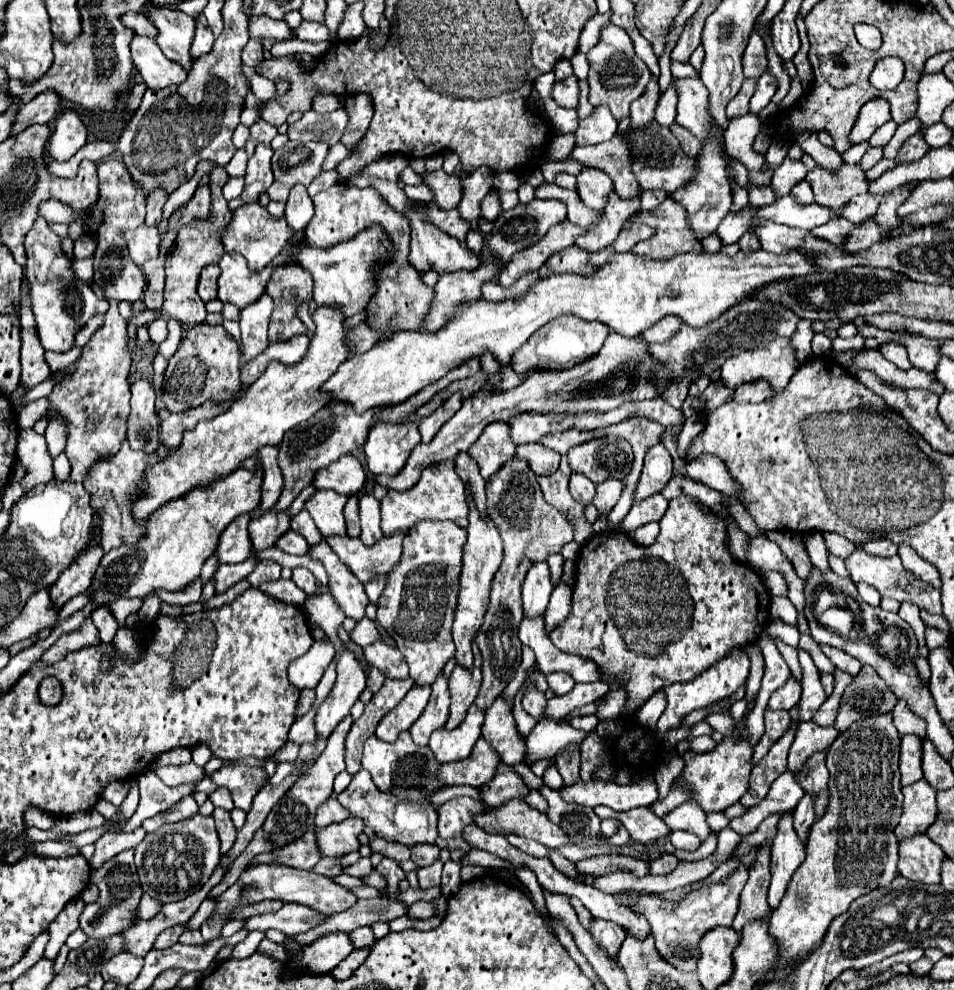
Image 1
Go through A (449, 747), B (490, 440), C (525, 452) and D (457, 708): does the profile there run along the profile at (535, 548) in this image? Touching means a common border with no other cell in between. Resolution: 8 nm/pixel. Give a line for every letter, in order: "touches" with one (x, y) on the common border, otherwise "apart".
A: touches (478, 707)
B: touches (499, 468)
C: touches (527, 465)
D: touches (481, 674)

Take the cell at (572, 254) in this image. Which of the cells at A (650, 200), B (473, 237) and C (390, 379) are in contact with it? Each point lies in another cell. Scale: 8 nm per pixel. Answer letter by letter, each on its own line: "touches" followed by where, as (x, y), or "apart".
A: apart
B: apart
C: touches (570, 273)

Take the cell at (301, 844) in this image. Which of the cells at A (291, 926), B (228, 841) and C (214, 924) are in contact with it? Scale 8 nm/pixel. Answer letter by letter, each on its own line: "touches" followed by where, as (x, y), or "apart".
A: apart
B: apart
C: touches (294, 867)

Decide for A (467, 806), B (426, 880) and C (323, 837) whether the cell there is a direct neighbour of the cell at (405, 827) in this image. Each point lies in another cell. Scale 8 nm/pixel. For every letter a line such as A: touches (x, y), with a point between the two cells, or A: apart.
A: touches (438, 821)
B: apart
C: touches (359, 819)

